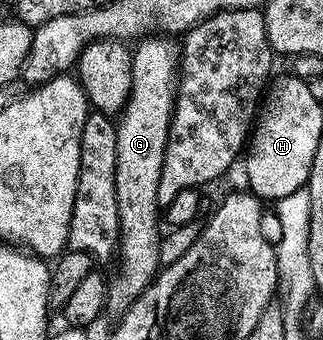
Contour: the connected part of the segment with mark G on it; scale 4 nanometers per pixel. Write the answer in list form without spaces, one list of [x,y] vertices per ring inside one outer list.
[[[143,37],[134,44],[133,54],[131,56],[131,92],[127,98],[127,103],[117,119],[115,133],[117,135],[117,169],[115,170],[115,192],[117,193],[117,217],[119,218],[119,241],[117,244],[117,256],[119,255],[119,268],[115,271],[115,276],[110,276],[107,285],[107,307],[113,309],[116,307],[119,313],[122,313],[135,302],[135,298],[145,290],[146,287],[155,280],[155,276],[161,270],[161,264],[158,257],[158,249],[161,238],[159,231],[159,219],[161,223],[161,199],[159,203],[159,182],[163,179],[163,158],[167,155],[167,138],[173,134],[171,126],[171,115],[175,111],[175,93],[177,90],[177,64],[181,54],[176,40],[171,37]]]

